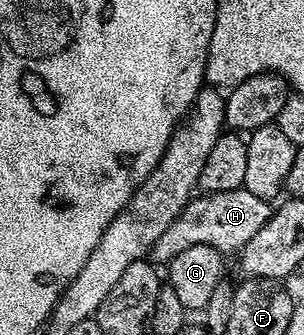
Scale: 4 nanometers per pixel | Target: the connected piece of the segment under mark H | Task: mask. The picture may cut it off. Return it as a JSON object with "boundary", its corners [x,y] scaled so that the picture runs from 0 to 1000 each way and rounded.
{"boundary":[[[803,555],[743,576],[648,579],[605,615],[599,636],[586,636],[572,672],[559,672],[559,684],[520,707],[493,752],[497,770],[516,788],[549,791],[563,773],[586,767],[586,755],[625,743],[625,731],[691,731],[730,755],[786,752],[809,719],[822,719],[822,707],[836,707],[836,696],[875,672],[898,627],[885,597],[836,585]]]}

